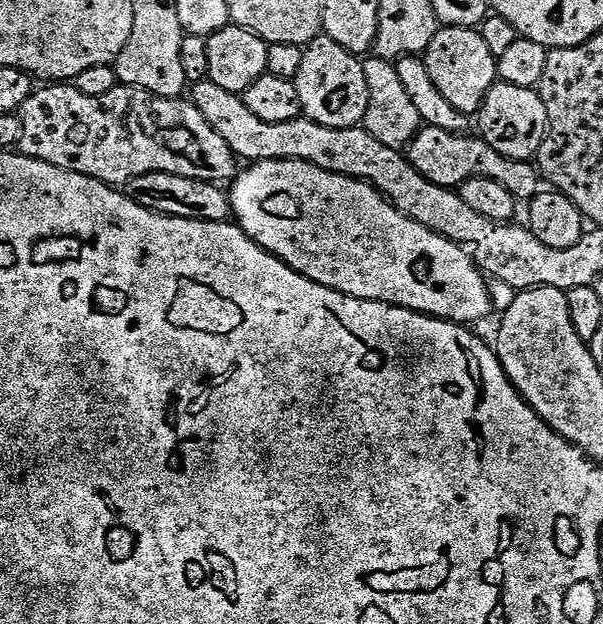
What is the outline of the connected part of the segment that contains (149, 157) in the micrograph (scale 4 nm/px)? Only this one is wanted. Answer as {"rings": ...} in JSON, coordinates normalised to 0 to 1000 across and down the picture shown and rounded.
{"rings":[[[90,130],[65,138],[27,183],[36,196],[36,220],[28,234],[35,247],[93,264],[93,271],[113,271],[177,293],[191,303],[207,301],[219,284],[239,284],[245,277],[292,277],[299,284],[368,296],[386,288],[398,272],[396,256],[378,236],[378,226],[352,207],[338,181],[308,155],[259,155],[239,143],[201,136],[186,143],[186,149],[172,149],[172,155],[144,155],[133,149],[128,136]]]}

